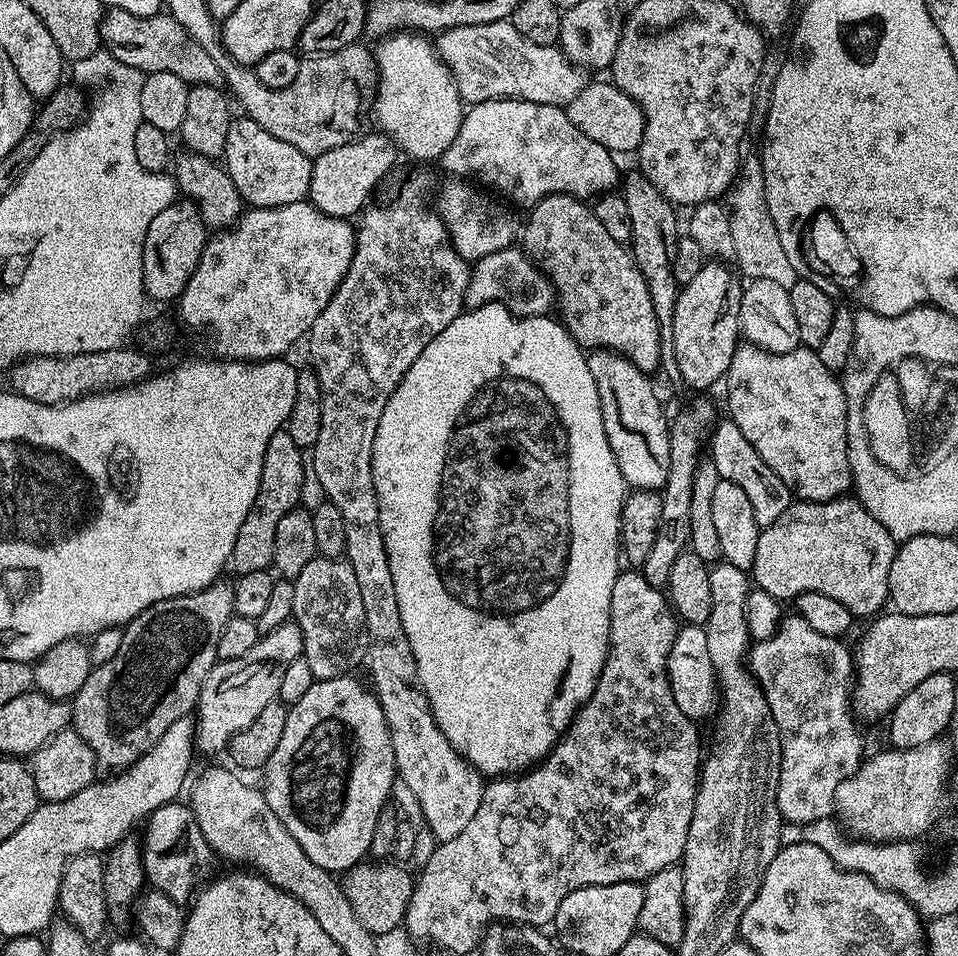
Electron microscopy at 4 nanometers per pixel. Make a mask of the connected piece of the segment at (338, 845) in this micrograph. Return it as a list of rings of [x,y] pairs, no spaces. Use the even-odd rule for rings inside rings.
[[[345,674],[317,679],[310,686],[310,690],[306,690],[306,694],[302,694],[302,698],[298,698],[298,702],[288,708],[286,730],[282,730],[281,741],[278,742],[278,746],[274,746],[274,754],[270,754],[267,764],[262,769],[262,775],[264,775],[262,791],[268,800],[270,810],[274,810],[274,814],[284,823],[286,830],[290,830],[290,834],[296,839],[298,846],[302,846],[302,850],[306,850],[306,858],[310,858],[310,862],[314,862],[314,866],[322,866],[327,872],[333,874],[345,873],[369,855],[368,847],[374,838],[380,811],[389,803],[388,795],[392,792],[392,783],[397,783],[398,780],[394,746],[380,701],[375,691],[369,690],[367,687],[364,689],[358,681],[351,680],[352,678],[351,675]]]

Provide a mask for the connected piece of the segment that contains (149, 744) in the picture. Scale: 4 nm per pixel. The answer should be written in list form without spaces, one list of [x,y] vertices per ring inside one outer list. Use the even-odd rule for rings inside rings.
[[[217,582],[197,592],[166,598],[162,602],[152,604],[145,612],[139,612],[132,620],[128,621],[124,628],[122,646],[118,646],[118,654],[114,654],[114,658],[110,658],[110,662],[97,664],[93,667],[91,674],[88,675],[86,682],[82,686],[82,690],[78,690],[78,694],[71,701],[72,718],[70,724],[74,731],[88,743],[90,750],[96,755],[96,763],[101,769],[120,768],[119,770],[127,770],[141,754],[154,746],[154,742],[158,742],[158,738],[162,738],[162,734],[166,734],[166,730],[170,730],[170,726],[174,722],[185,719],[189,715],[188,711],[191,708],[193,711],[199,705],[202,686],[206,682],[210,670],[218,662],[218,638],[222,638],[222,630],[226,630],[226,622],[234,615],[232,610],[234,606],[232,584],[224,583]]]

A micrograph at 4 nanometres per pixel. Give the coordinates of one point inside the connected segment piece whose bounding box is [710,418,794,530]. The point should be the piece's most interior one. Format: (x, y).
(733, 457)

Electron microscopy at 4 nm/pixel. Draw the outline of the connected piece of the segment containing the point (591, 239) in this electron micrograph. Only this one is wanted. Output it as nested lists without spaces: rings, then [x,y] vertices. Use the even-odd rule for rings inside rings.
[[[555,192],[552,196],[542,198],[537,204],[531,205],[529,212],[532,213],[529,214],[528,221],[525,219],[522,224],[522,248],[527,252],[529,260],[540,267],[541,272],[556,289],[558,316],[568,333],[585,350],[609,348],[634,362],[638,370],[655,373],[654,370],[657,371],[661,367],[660,323],[654,314],[654,302],[651,301],[646,278],[636,265],[631,251],[614,238],[610,238],[606,226],[598,222],[591,207],[583,199],[568,196],[564,192]]]

